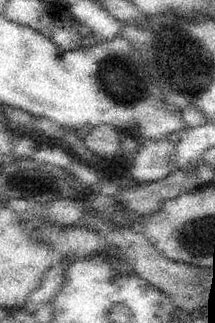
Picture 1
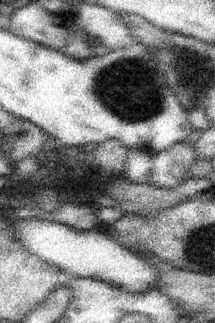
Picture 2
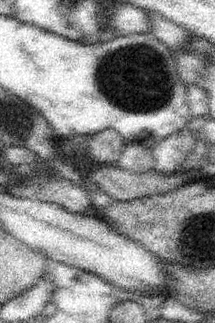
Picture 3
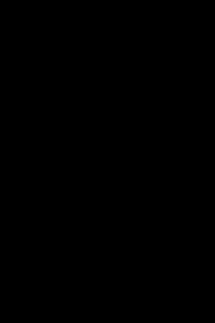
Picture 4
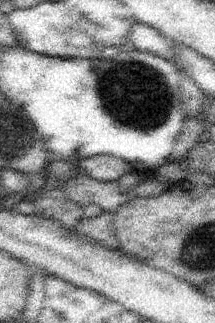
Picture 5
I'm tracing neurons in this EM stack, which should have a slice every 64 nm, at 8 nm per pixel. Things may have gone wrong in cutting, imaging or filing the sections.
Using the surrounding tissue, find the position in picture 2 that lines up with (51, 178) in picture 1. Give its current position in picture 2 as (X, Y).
(64, 190)

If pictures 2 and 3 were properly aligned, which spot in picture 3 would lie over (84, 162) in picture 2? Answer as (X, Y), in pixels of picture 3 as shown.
(84, 148)

